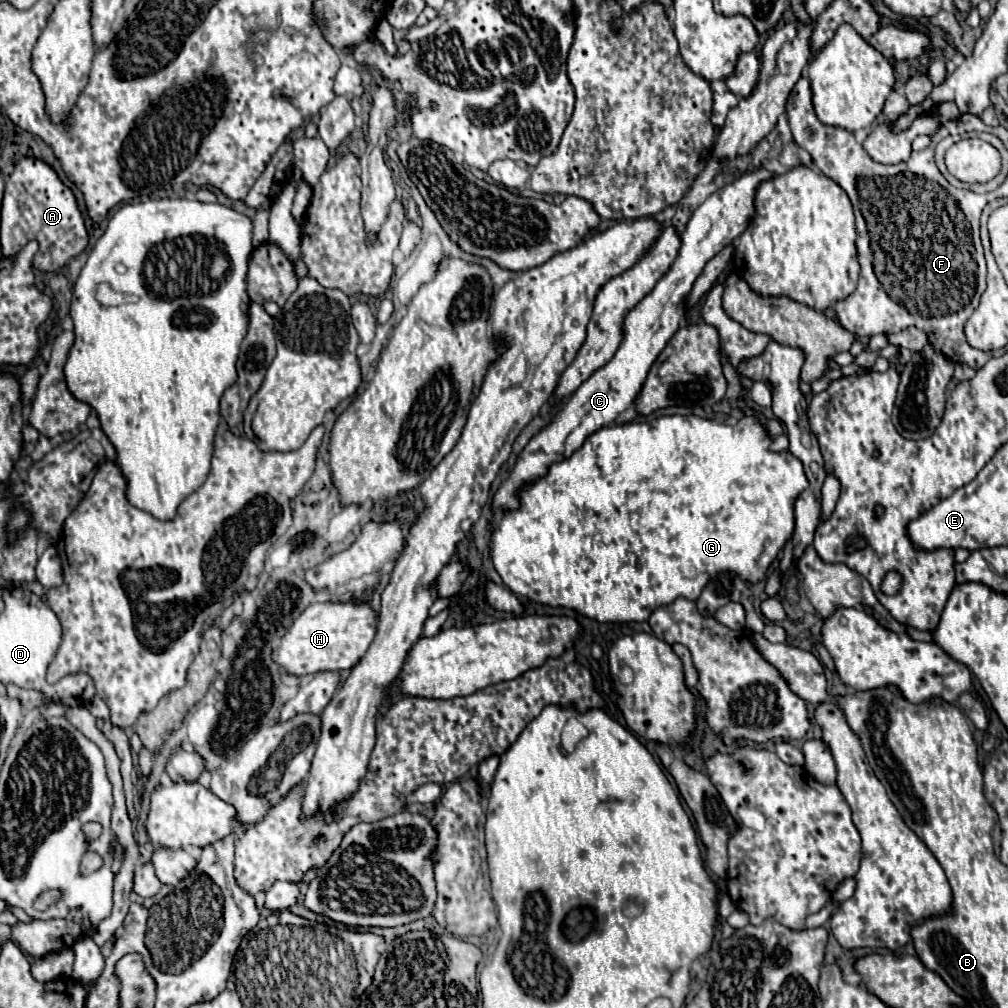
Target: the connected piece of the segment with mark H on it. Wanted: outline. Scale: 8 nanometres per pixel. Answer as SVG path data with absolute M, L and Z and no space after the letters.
M368 600L354 602L324 602L310 604L296 620L294 626L282 636L282 644L274 650L274 662L290 674L316 674L322 670L350 670L354 668L376 634L376 612Z

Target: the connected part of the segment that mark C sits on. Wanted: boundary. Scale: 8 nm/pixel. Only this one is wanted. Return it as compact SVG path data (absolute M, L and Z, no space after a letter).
M754 168L742 172L732 182L724 184L720 190L710 194L694 212L692 218L682 232L682 246L676 262L672 264L670 272L656 284L656 288L628 314L624 322L624 338L612 356L610 362L606 362L602 368L598 368L568 400L568 404L562 406L562 410L552 418L548 426L544 426L536 436L530 438L530 442L524 446L522 454L516 458L514 468L510 470L508 478L500 484L500 488L492 496L492 512L498 510L516 510L520 506L518 492L526 484L536 482L538 478L546 476L548 468L556 462L562 462L570 458L578 446L598 428L608 426L614 422L614 418L630 408L634 404L634 398L638 396L646 374L658 354L664 350L668 340L676 334L680 320L686 314L688 294L692 290L694 280L704 270L706 262L714 258L718 250L722 250L726 244L738 238L750 220L754 218L754 194L760 182L770 180L774 172L766 168Z

